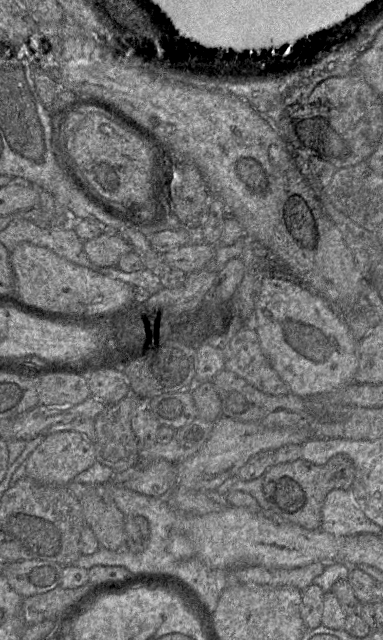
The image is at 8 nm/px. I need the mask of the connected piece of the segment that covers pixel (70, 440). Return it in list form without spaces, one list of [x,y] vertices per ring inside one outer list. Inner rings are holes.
[[[77,431],[45,433],[43,441],[25,460],[26,476],[44,484],[67,486],[81,472],[90,468],[96,461],[95,448]]]

